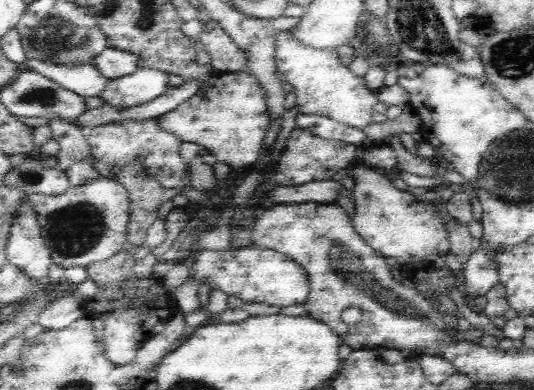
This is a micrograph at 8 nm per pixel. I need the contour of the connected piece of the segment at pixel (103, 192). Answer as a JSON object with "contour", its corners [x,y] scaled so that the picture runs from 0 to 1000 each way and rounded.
{"contour":[[[191,456],[189,462],[163,469],[148,477],[131,477],[122,495],[110,503],[88,503],[77,508],[73,500],[58,500],[56,515],[66,531],[66,544],[69,544],[71,572],[75,574],[79,590],[79,613],[86,623],[90,641],[94,644],[94,662],[97,674],[103,679],[114,679],[118,690],[129,690],[129,685],[152,685],[152,690],[163,690],[170,674],[193,674],[200,664],[208,664],[212,654],[219,654],[227,644],[227,631],[240,618],[240,569],[242,562],[242,536],[243,536],[243,508],[242,495],[236,490],[234,479],[223,469],[219,462],[204,462]]]}

